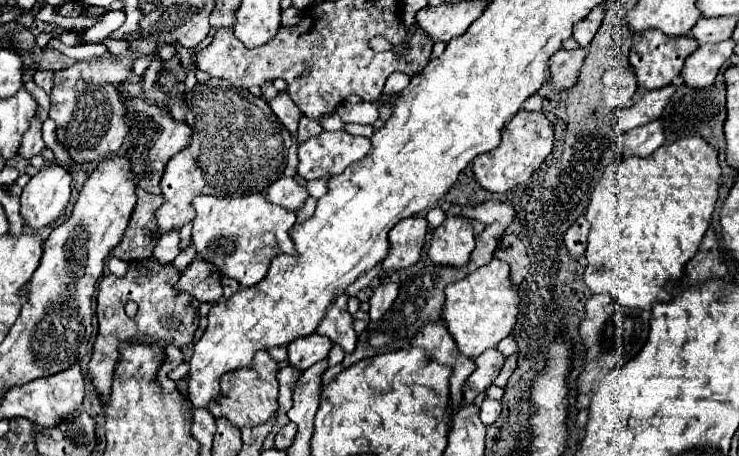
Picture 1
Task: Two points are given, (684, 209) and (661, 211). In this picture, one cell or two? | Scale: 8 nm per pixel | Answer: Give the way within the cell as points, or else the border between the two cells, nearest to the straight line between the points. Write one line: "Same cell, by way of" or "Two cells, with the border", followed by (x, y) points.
Same cell, by way of (671, 216)

